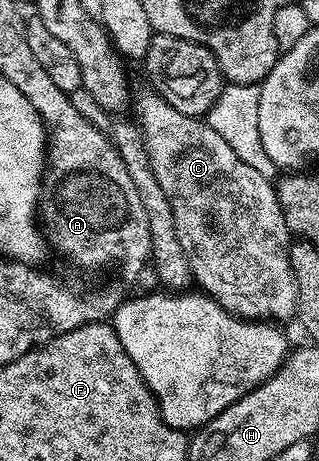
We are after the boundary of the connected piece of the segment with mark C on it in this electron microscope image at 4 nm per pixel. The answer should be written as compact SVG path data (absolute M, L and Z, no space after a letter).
M146 89L138 99L136 96L135 107L136 103L136 118L151 157L151 169L155 169L160 187L167 193L167 201L171 201L179 245L183 245L196 286L224 311L243 319L292 320L297 314L297 286L289 260L291 232L285 224L277 189L270 176L241 161L209 123L179 113L179 109L172 107L156 91Z

